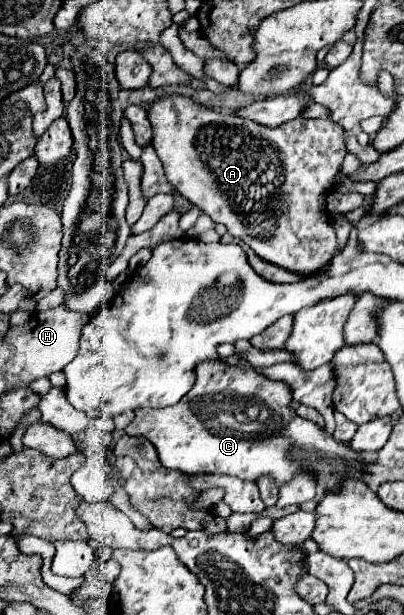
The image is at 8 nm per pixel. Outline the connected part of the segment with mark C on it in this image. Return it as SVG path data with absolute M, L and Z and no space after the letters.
M217 359L197 365L197 383L177 405L165 409L137 409L135 419L123 431L131 437L149 439L157 449L161 465L183 473L221 473L247 481L271 475L277 485L285 485L293 479L297 469L309 469L317 475L319 487L329 491L339 487L341 479L347 477L349 467L365 465L359 453L353 453L347 443L333 441L323 427L301 419L289 405L291 389L285 383L265 379L245 361L239 361L235 367L227 367L221 359Z

